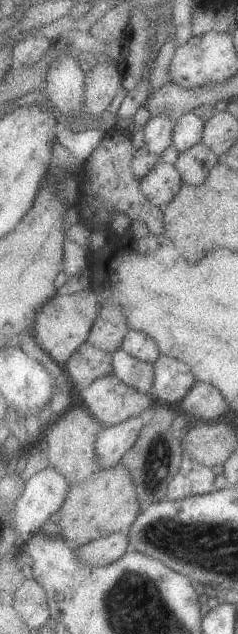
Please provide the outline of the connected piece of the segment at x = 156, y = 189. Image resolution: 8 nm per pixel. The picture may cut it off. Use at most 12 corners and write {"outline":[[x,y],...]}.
{"outline":[[161,161],[142,180],[144,193],[162,207],[185,184],[177,165]]}

